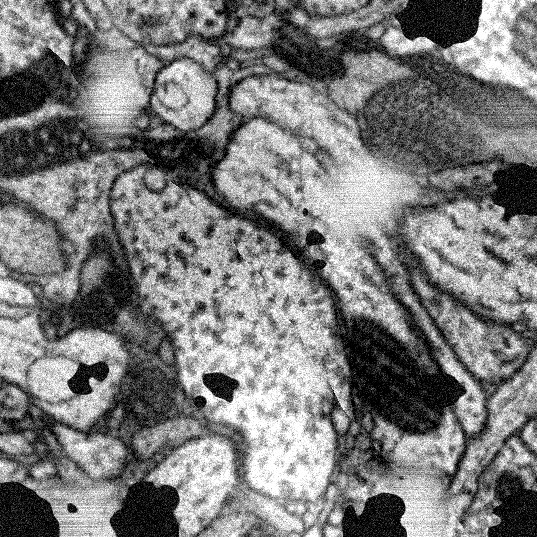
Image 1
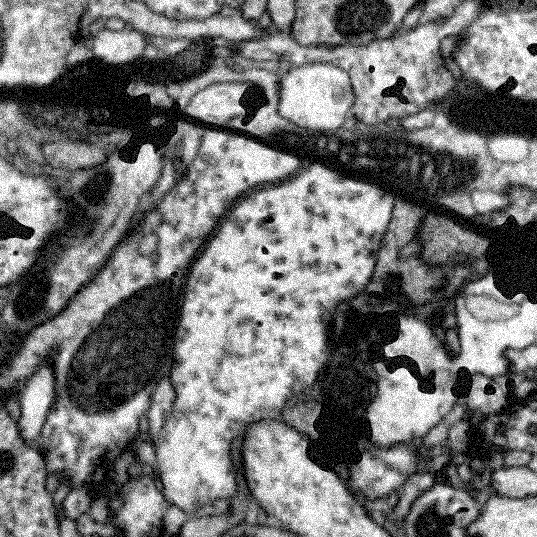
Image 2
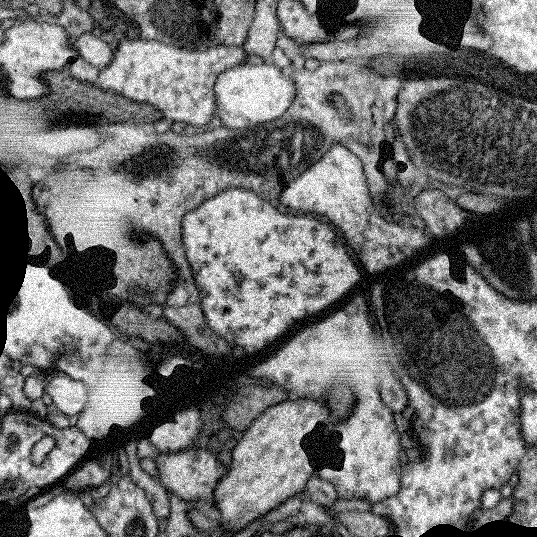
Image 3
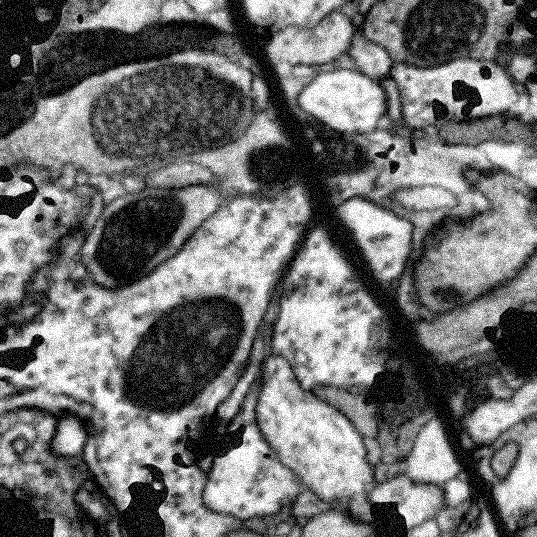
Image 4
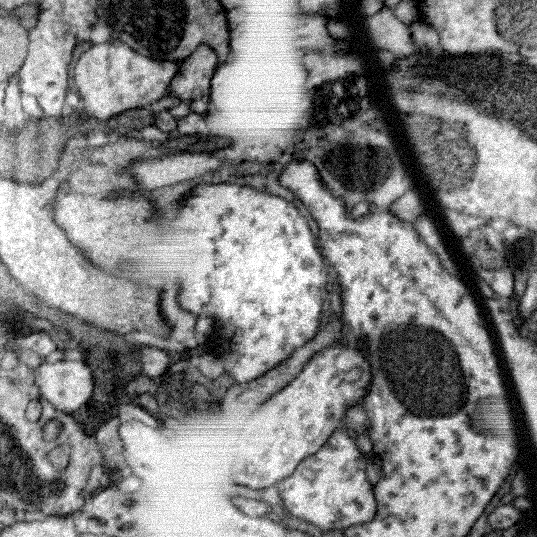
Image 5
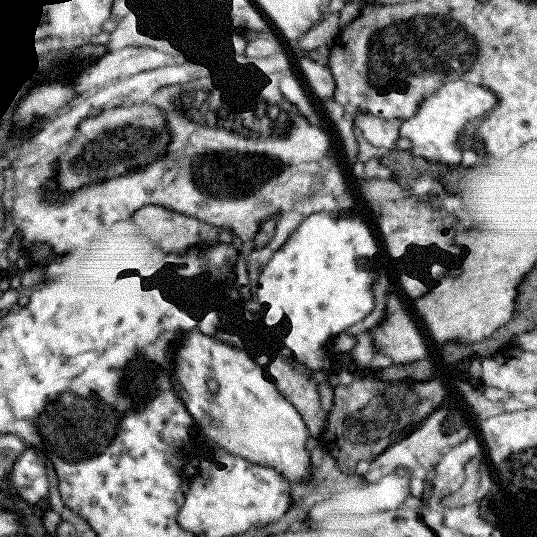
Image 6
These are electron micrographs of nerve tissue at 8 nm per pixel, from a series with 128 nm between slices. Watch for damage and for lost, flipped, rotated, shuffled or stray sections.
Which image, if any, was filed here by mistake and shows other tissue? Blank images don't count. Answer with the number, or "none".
none

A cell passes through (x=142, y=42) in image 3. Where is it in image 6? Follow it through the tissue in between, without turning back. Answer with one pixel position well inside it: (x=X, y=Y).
(x=439, y=124)

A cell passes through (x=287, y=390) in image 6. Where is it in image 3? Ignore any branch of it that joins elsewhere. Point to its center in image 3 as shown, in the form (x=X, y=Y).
(x=250, y=401)

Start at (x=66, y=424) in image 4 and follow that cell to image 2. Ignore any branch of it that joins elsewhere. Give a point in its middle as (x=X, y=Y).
(x=38, y=393)

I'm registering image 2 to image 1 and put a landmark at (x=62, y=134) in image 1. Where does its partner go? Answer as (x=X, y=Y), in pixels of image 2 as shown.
(x=431, y=159)

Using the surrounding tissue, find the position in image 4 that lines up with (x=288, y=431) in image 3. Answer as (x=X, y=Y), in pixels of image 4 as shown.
(x=332, y=446)

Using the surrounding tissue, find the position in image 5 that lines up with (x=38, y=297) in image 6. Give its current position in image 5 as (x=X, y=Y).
(x=496, y=302)

